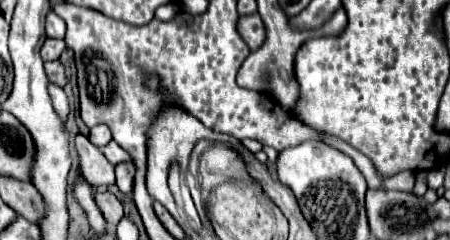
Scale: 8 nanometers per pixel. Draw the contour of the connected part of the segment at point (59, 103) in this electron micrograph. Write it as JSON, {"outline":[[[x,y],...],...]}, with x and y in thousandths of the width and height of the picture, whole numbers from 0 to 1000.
{"outline":[[[113,346],[113,354],[109,354],[109,396],[113,396],[113,421],[118,421],[122,463],[127,463],[131,488],[144,504],[149,479],[153,479],[153,421],[149,421],[144,379],[140,379],[136,363],[127,363],[127,354]]]}

